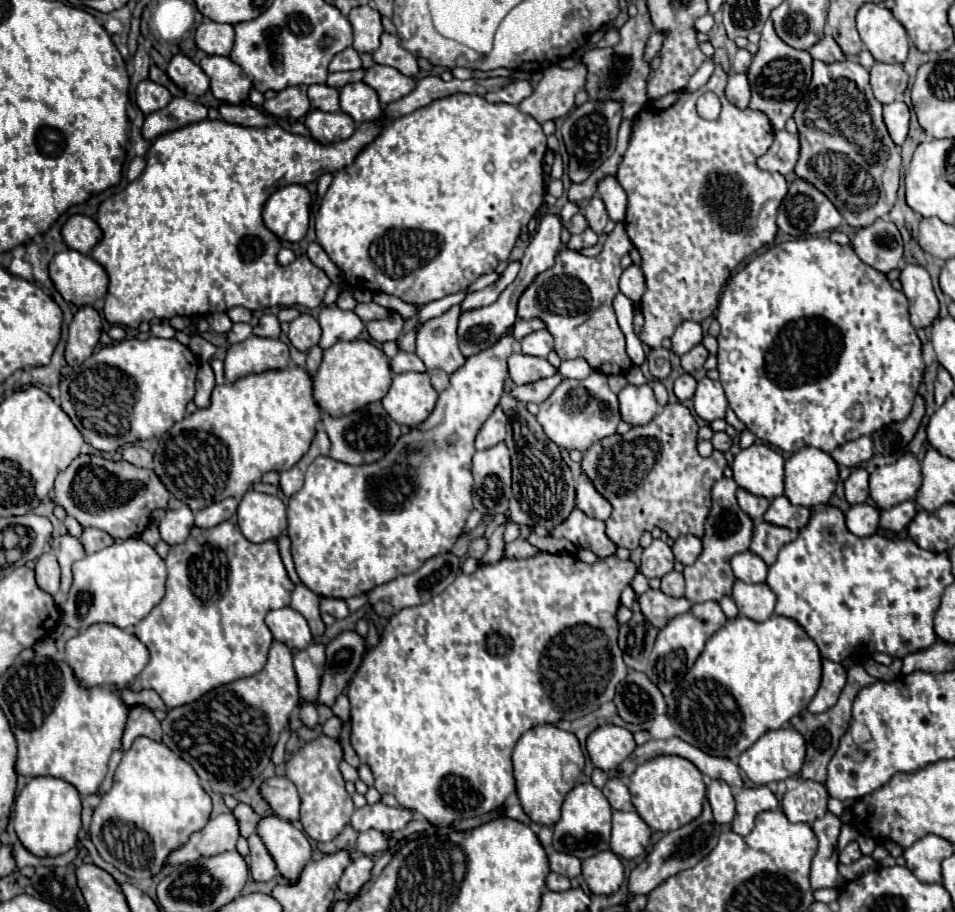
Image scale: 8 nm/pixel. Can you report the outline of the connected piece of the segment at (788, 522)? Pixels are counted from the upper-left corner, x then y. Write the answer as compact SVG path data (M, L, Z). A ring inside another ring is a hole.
M778 496L770 504L770 508L766 510L764 520L770 522L770 524L784 526L784 528L790 528L790 530L798 532L810 520L810 510L802 508L802 506L792 506L786 496Z

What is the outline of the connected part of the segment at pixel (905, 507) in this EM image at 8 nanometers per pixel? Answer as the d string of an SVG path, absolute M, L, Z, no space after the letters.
M902 502L890 510L880 510L880 528L900 532L910 524L914 514L916 514L916 506L912 502Z

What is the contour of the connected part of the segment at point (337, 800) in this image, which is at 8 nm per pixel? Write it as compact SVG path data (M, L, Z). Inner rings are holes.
M320 736L320 744L318 744L318 738L314 738L312 742L306 742L302 746L302 750L296 752L292 756L292 760L286 764L286 776L294 782L294 786L298 788L298 794L302 798L300 822L304 826L304 832L314 842L334 840L342 832L342 828L350 822L354 812L352 798L346 792L345 780L338 770L338 762L341 761L342 757L338 757L337 748L341 748L341 745L338 742L334 742L334 744L332 742L334 740L330 740L326 736ZM337 804L344 806L346 809L340 810Z

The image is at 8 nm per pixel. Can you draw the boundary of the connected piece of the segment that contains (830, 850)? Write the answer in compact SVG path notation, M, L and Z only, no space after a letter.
M826 812L812 824L812 830L818 838L818 850L810 868L812 888L832 888L840 878L838 872L838 836L842 820L832 812Z

